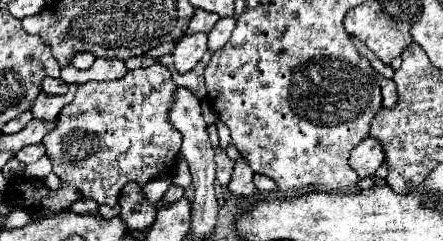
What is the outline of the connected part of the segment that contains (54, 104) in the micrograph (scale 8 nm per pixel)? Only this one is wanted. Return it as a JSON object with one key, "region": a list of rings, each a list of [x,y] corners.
{"region":[[[71,83],[71,85],[69,85],[69,91],[67,91],[65,95],[61,95],[61,97],[47,97],[45,93],[39,93],[37,99],[35,99],[35,103],[33,103],[33,107],[31,107],[33,119],[53,121],[53,119],[59,115],[61,107],[73,101],[77,89],[79,89],[79,85],[77,85],[77,83]]]}

